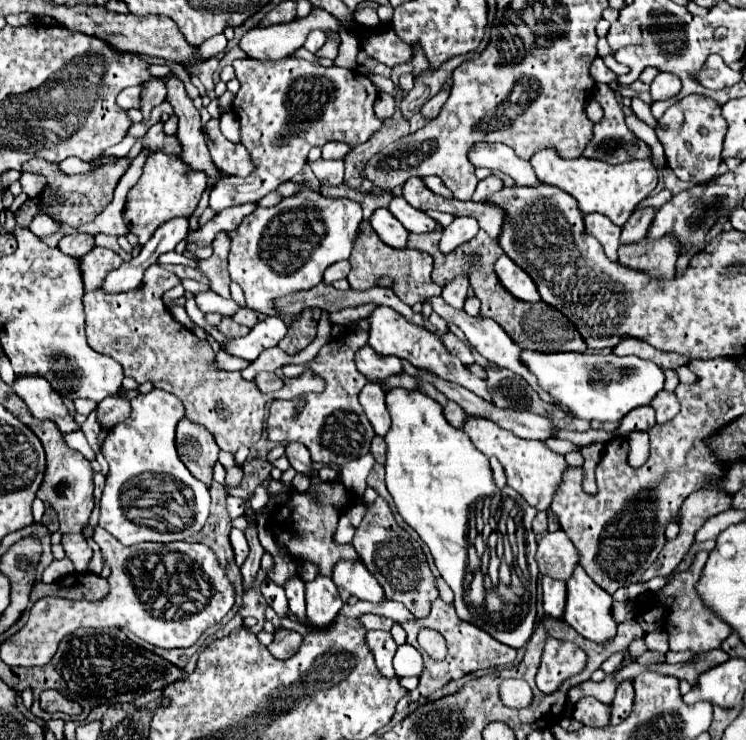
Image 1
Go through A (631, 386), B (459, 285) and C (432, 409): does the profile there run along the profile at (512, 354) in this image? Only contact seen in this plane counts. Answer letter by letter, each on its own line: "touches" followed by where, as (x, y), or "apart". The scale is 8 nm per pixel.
A: touches (536, 379)
B: touches (449, 304)
C: apart

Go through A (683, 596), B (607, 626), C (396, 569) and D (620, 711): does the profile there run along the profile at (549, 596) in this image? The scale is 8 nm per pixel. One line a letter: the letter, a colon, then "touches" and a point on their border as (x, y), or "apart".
A: apart
B: touches (565, 598)
C: apart
D: apart

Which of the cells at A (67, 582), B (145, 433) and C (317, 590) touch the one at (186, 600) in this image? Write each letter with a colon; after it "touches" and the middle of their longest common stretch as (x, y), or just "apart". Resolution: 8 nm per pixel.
A: touches (80, 599)
B: touches (141, 542)
C: apart

